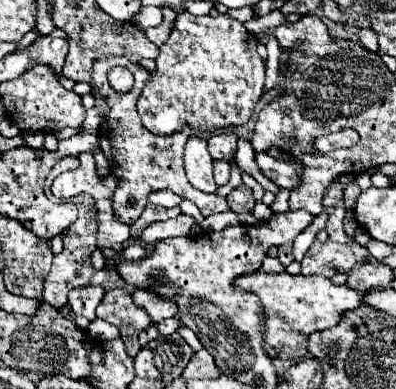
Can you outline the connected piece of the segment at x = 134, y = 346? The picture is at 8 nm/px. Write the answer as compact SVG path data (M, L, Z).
M110 290L104 294L96 316L108 324L114 324L120 330L120 338L126 344L126 352L134 358L140 352L138 334L150 326L150 318L146 312L130 302L130 294L126 290Z

